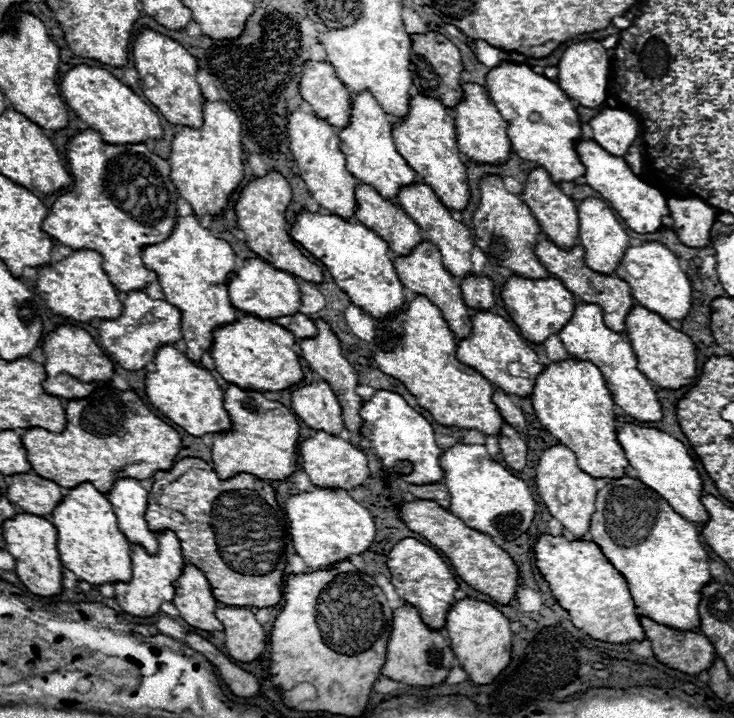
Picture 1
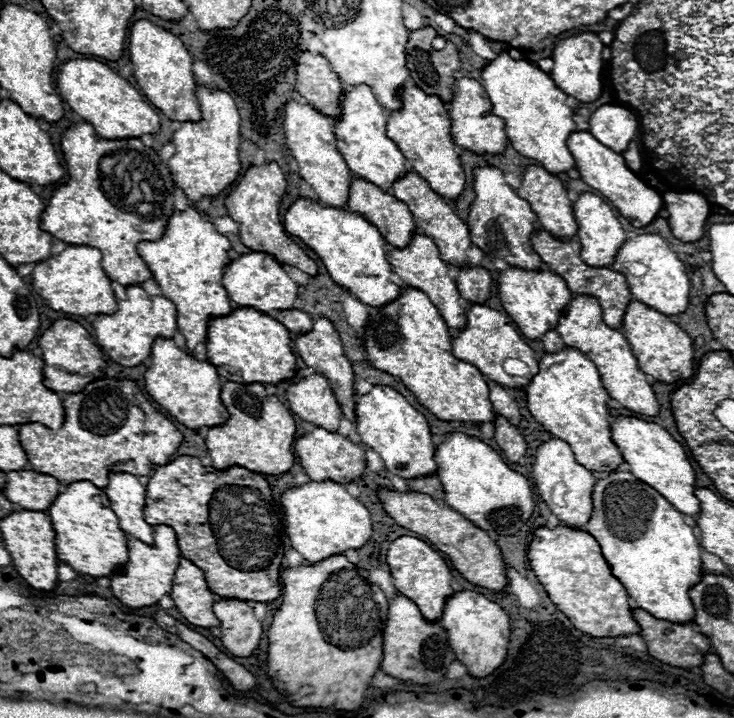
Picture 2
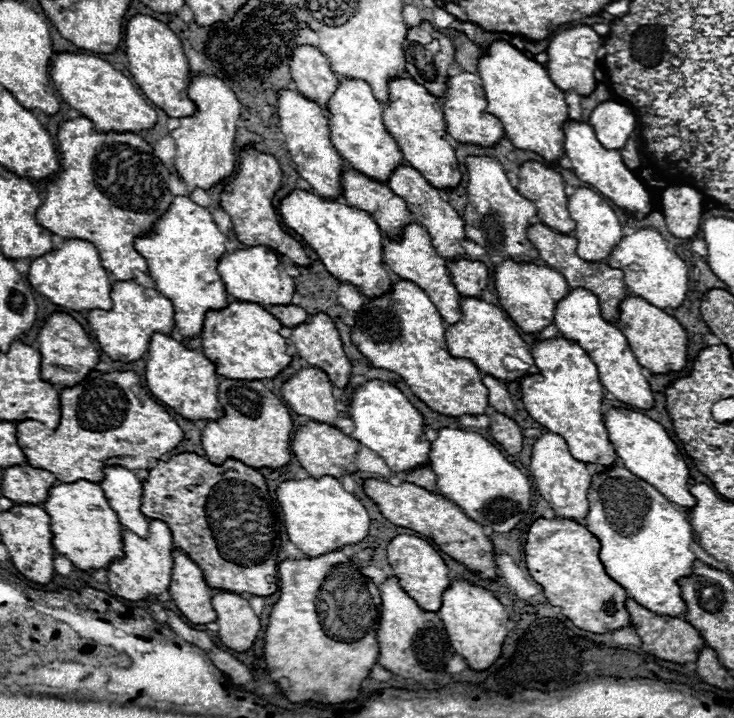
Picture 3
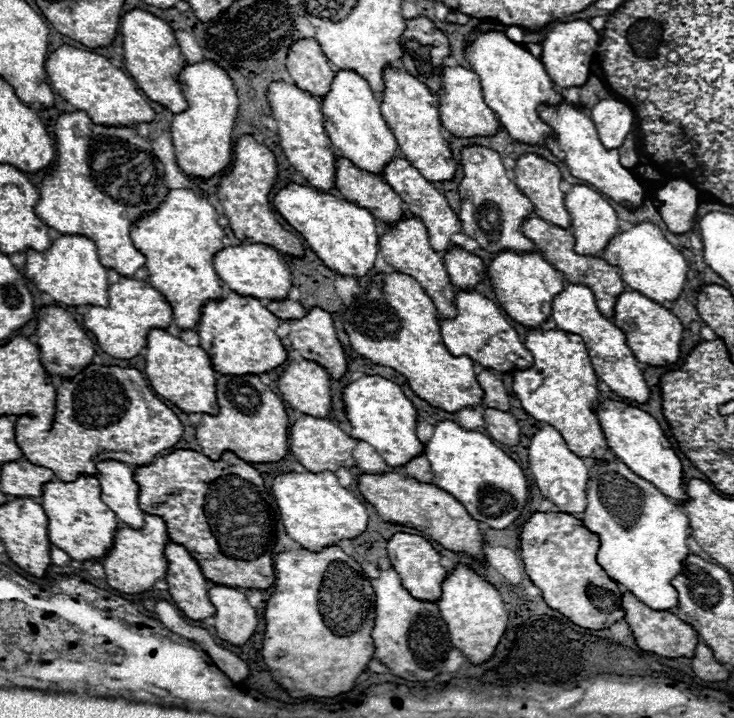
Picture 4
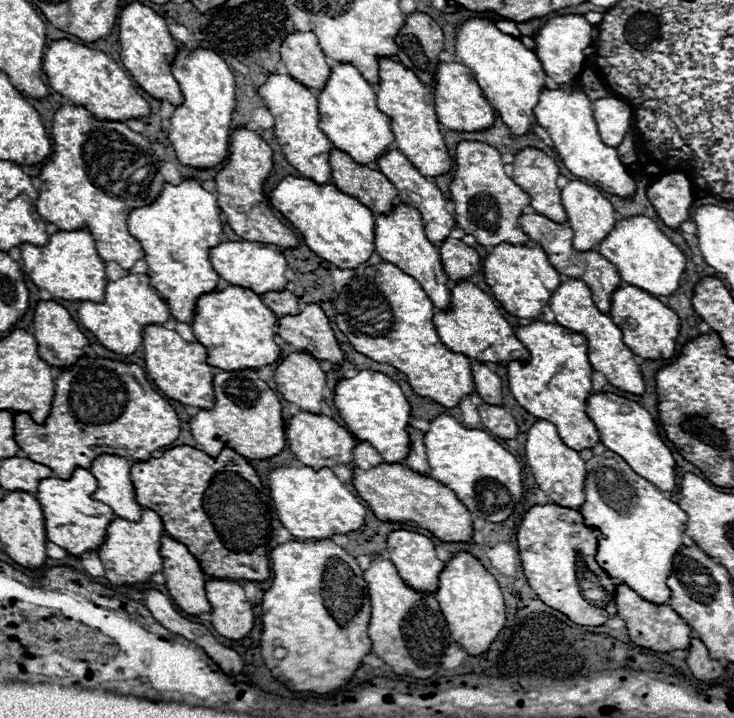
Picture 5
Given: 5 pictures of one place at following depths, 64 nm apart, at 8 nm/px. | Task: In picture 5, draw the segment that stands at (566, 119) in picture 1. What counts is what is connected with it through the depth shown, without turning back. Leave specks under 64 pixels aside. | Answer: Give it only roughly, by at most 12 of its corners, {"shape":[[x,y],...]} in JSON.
{"shape":[[494,18],[456,28],[456,56],[514,134],[546,86],[540,60]]}

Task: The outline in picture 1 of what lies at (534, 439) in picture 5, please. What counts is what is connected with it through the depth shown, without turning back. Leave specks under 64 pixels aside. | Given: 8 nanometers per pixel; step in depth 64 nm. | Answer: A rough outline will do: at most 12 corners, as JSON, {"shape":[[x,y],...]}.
{"shape":[[568,446],[542,450],[536,488],[574,538],[588,534],[598,488]]}

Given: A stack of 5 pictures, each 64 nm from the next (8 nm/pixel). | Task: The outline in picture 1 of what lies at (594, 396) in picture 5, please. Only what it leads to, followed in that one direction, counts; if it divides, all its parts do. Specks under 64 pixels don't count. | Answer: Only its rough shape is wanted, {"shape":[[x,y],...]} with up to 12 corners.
{"shape":[[622,424],[628,464],[680,516],[702,524],[702,478],[686,446]]}

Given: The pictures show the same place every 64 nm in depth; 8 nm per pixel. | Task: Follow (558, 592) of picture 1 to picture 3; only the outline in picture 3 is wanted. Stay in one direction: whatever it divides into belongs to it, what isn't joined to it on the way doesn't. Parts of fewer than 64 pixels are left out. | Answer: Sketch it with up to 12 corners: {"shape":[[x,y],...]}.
{"shape":[[536,518],[526,568],[574,626],[630,626],[626,590],[600,540],[568,518]]}

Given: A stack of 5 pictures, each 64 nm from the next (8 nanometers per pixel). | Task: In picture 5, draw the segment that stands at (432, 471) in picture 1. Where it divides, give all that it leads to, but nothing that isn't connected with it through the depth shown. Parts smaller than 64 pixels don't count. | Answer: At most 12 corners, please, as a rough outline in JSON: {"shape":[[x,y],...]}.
{"shape":[[374,370],[340,378],[334,406],[386,462],[404,460],[410,404]]}

